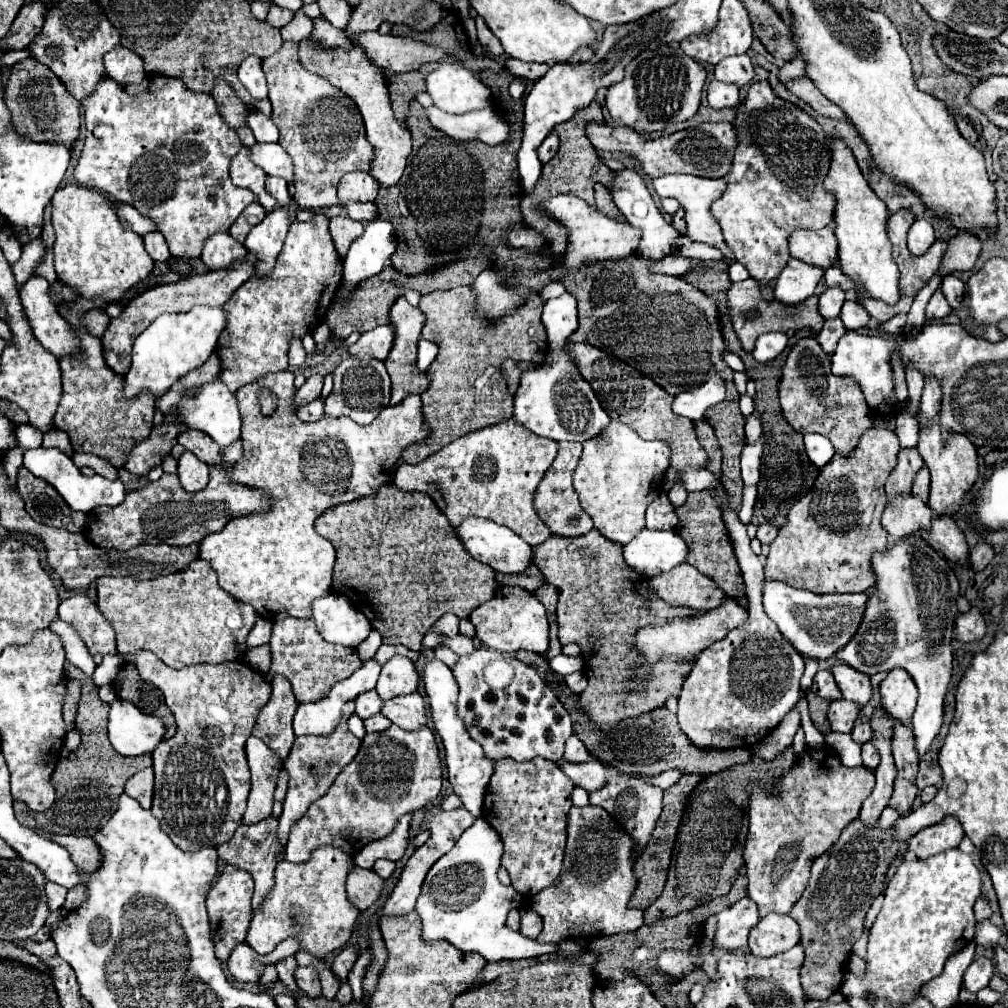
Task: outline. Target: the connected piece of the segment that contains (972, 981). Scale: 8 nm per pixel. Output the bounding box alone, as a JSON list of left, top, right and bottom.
[962,957,994,993]

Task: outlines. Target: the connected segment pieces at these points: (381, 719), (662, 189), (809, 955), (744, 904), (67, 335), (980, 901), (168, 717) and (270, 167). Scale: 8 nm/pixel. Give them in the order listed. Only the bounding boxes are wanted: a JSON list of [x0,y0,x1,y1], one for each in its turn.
[[364,713,392,733],[654,175,734,259],[790,819,908,999],[714,897,760,951],[20,275,80,359],[974,895,992,921],[114,663,176,737],[250,143,294,185]]

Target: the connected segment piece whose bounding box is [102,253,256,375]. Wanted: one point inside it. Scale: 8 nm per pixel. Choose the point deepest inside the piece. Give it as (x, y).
(213, 288)

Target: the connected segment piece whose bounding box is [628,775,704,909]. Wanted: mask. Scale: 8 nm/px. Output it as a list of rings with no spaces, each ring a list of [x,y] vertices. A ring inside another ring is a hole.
[[[684,775],[674,787],[664,791],[664,811],[658,819],[658,825],[654,829],[654,835],[646,847],[646,851],[642,851],[642,855],[636,859],[634,863],[634,875],[636,875],[636,889],[634,895],[628,901],[628,907],[638,907],[638,909],[648,909],[662,893],[664,883],[666,883],[666,875],[668,875],[668,867],[670,867],[670,857],[672,857],[672,847],[676,841],[676,833],[678,833],[678,825],[680,819],[684,815],[686,809],[686,799],[692,793],[692,789],[704,779],[704,775]]]

